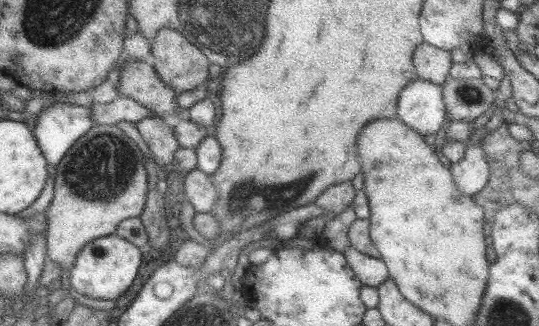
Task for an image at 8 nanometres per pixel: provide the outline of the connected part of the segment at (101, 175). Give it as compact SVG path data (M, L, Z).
M93 125L93 128L79 138L69 152L56 165L54 197L46 209L46 256L70 270L81 249L93 239L115 235L117 225L126 218L139 217L146 205L148 174L145 157L139 146L125 135L117 125Z

